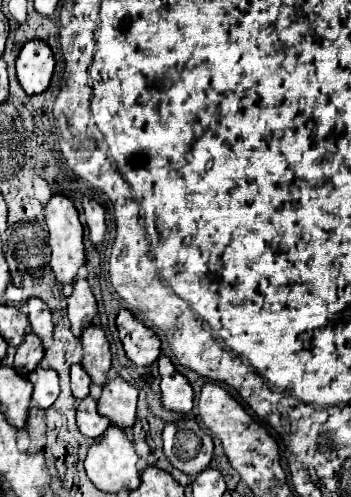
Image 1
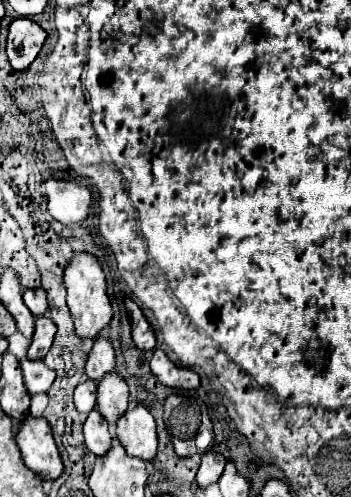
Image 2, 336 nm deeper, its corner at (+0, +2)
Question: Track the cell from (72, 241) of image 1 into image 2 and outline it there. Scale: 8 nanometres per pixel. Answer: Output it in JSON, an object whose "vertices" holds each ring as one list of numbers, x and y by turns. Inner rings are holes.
{"vertices":[[74,254,74,260,64,270,64,286,68,290,68,310,74,320,78,338,98,338,104,328,110,326,112,320,112,304,106,292,106,278,92,254]]}

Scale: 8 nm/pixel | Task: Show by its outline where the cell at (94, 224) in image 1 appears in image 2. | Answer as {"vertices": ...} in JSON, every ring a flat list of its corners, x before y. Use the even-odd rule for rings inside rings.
{"vertices":[[48,178,44,184,48,194,48,212,56,222,72,226,86,220,92,202,88,188,56,178]]}

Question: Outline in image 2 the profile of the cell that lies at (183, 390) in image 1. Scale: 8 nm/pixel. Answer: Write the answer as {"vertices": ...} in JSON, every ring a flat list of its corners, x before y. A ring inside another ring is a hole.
{"vertices":[[154,350,150,366,156,378,174,390,194,390,200,384,200,378,196,372,192,372,190,368,176,366,162,350]]}

